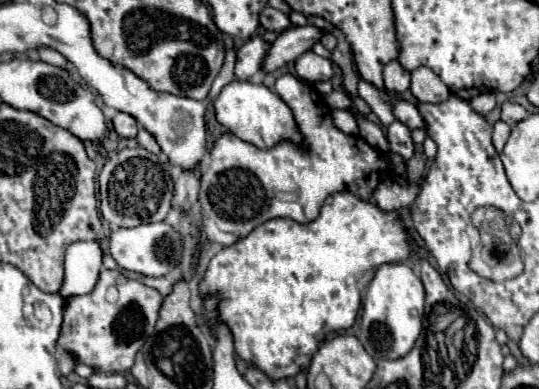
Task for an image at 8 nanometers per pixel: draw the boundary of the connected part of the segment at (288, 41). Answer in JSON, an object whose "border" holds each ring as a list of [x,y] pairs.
{"border":[[[292,26],[290,30],[284,30],[278,40],[272,44],[266,60],[264,60],[264,72],[272,72],[292,60],[296,60],[300,54],[310,50],[320,38],[324,36],[324,30],[318,26]]]}

